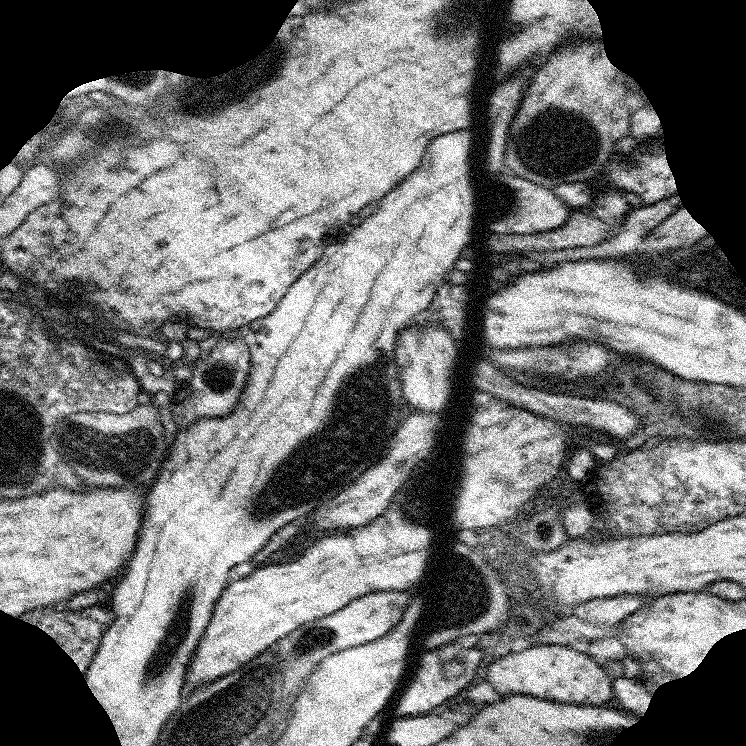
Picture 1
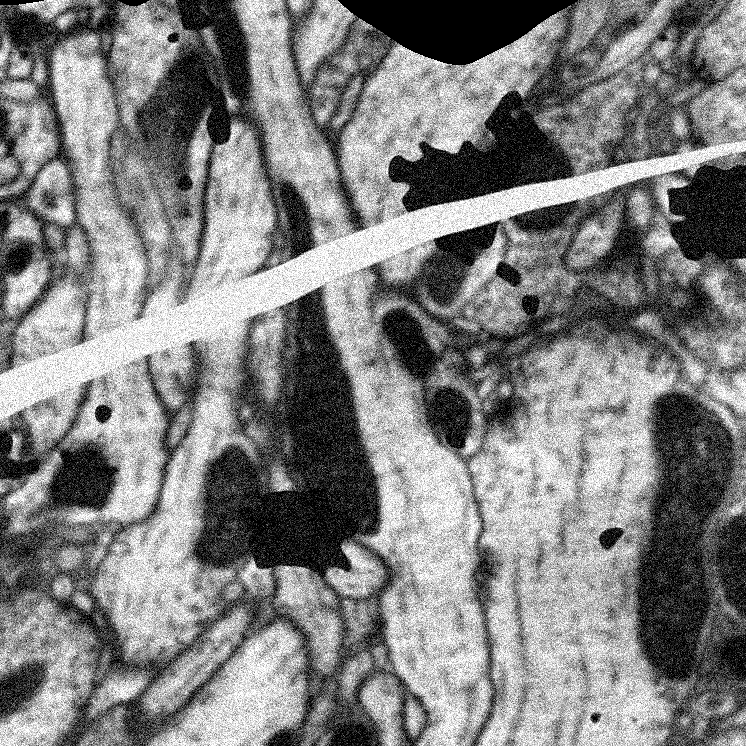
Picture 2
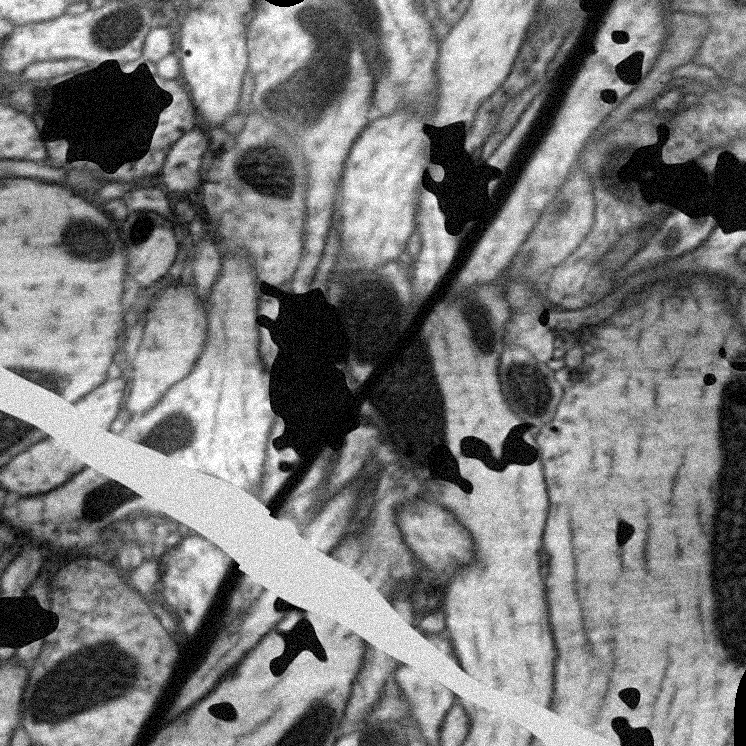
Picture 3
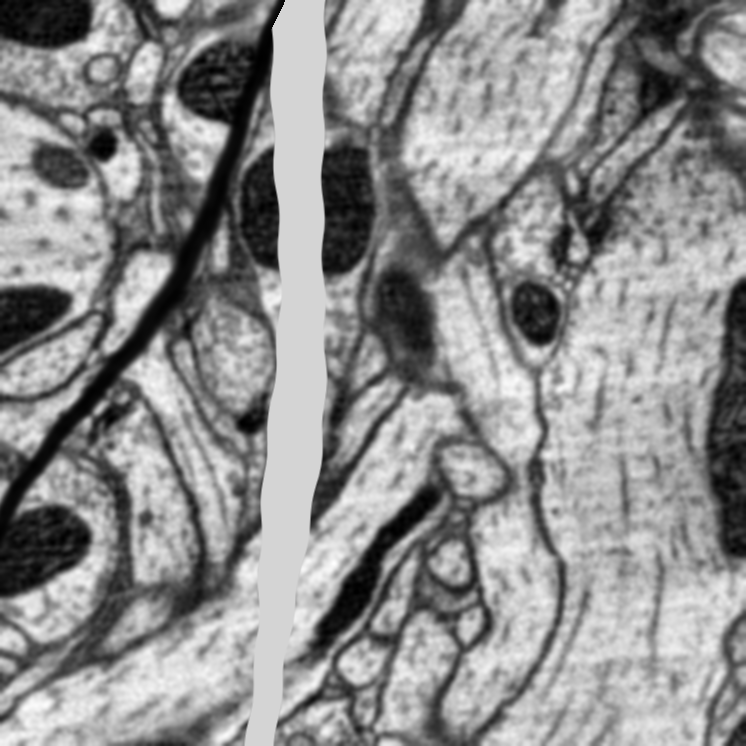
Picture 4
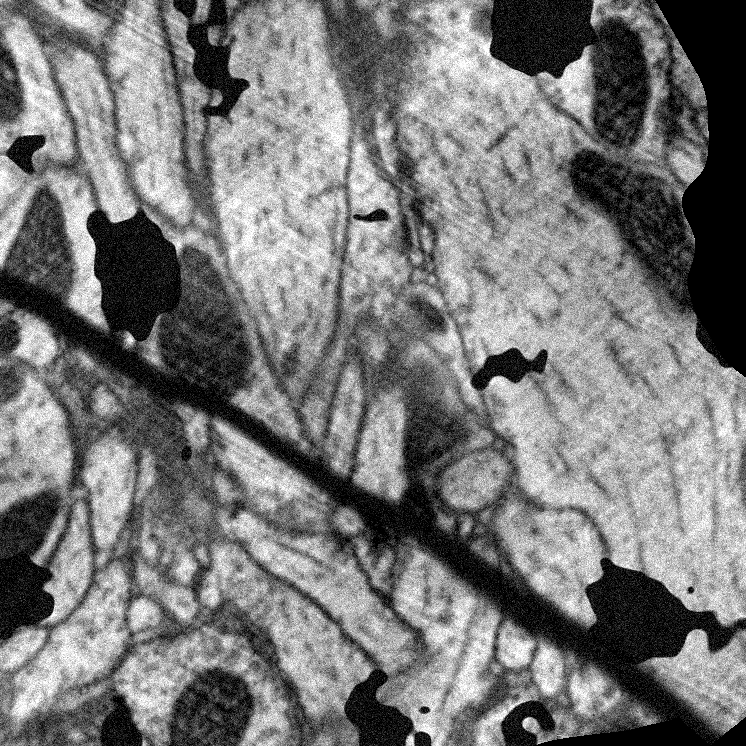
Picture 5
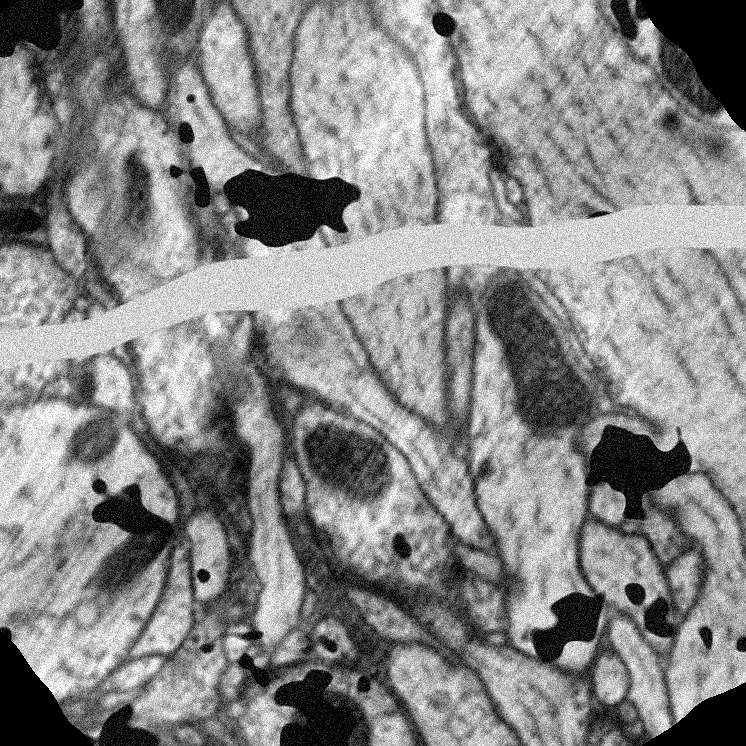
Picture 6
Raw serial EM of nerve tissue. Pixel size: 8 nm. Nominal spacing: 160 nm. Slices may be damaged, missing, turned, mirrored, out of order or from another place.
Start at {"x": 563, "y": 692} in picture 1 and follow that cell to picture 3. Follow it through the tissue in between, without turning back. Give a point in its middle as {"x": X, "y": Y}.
{"x": 54, "y": 461}

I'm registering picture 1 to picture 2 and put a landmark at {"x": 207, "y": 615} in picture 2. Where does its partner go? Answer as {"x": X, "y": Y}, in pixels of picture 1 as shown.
{"x": 489, "y": 401}

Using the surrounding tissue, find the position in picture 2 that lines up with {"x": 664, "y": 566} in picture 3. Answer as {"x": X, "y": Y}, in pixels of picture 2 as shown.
{"x": 594, "y": 585}

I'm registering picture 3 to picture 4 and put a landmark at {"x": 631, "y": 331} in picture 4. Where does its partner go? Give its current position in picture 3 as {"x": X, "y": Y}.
{"x": 623, "y": 421}

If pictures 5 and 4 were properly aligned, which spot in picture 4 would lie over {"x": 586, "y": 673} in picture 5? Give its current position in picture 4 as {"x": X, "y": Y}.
{"x": 401, "y": 734}

